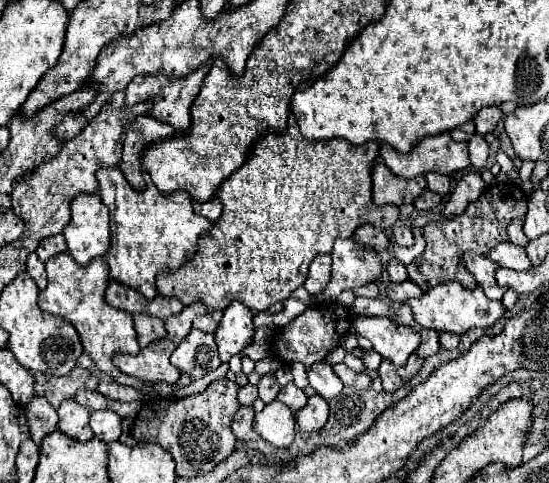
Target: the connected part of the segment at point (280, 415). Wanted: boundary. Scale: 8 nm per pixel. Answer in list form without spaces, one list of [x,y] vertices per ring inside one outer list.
[[[275,399],[255,415],[255,431],[275,447],[289,447],[295,437],[295,415]]]

